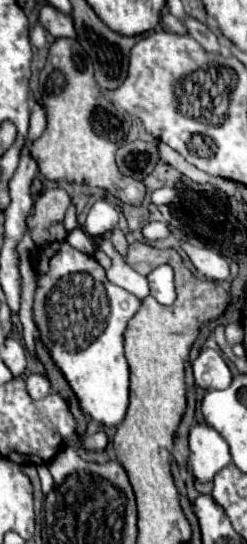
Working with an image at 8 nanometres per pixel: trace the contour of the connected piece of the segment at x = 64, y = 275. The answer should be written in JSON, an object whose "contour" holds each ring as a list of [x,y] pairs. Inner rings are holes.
{"contour":[[[53,242],[45,246],[39,254],[37,272],[39,278],[33,318],[39,330],[39,338],[49,348],[55,364],[61,368],[73,392],[77,394],[83,412],[103,426],[121,424],[129,406],[129,364],[123,350],[123,332],[127,322],[139,312],[141,300],[135,294],[111,284],[105,276],[105,270],[93,256],[71,248],[67,242]]]}

